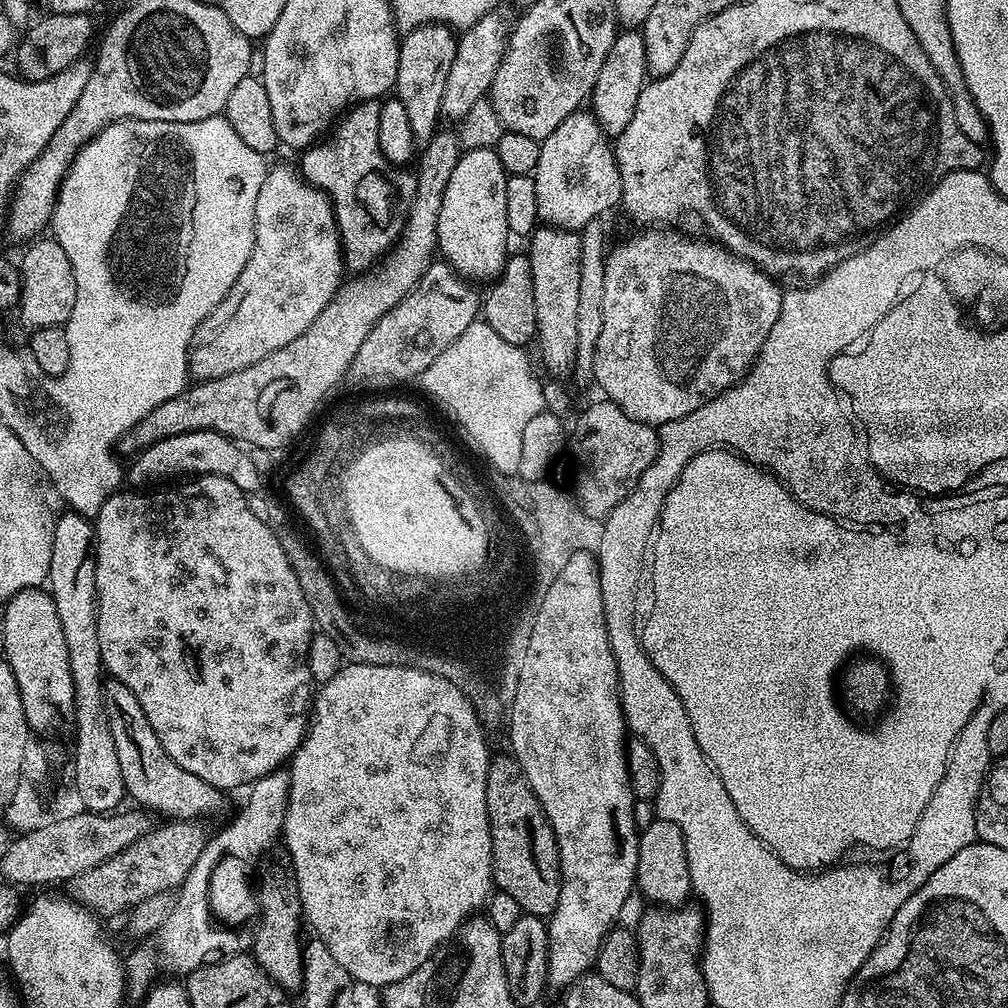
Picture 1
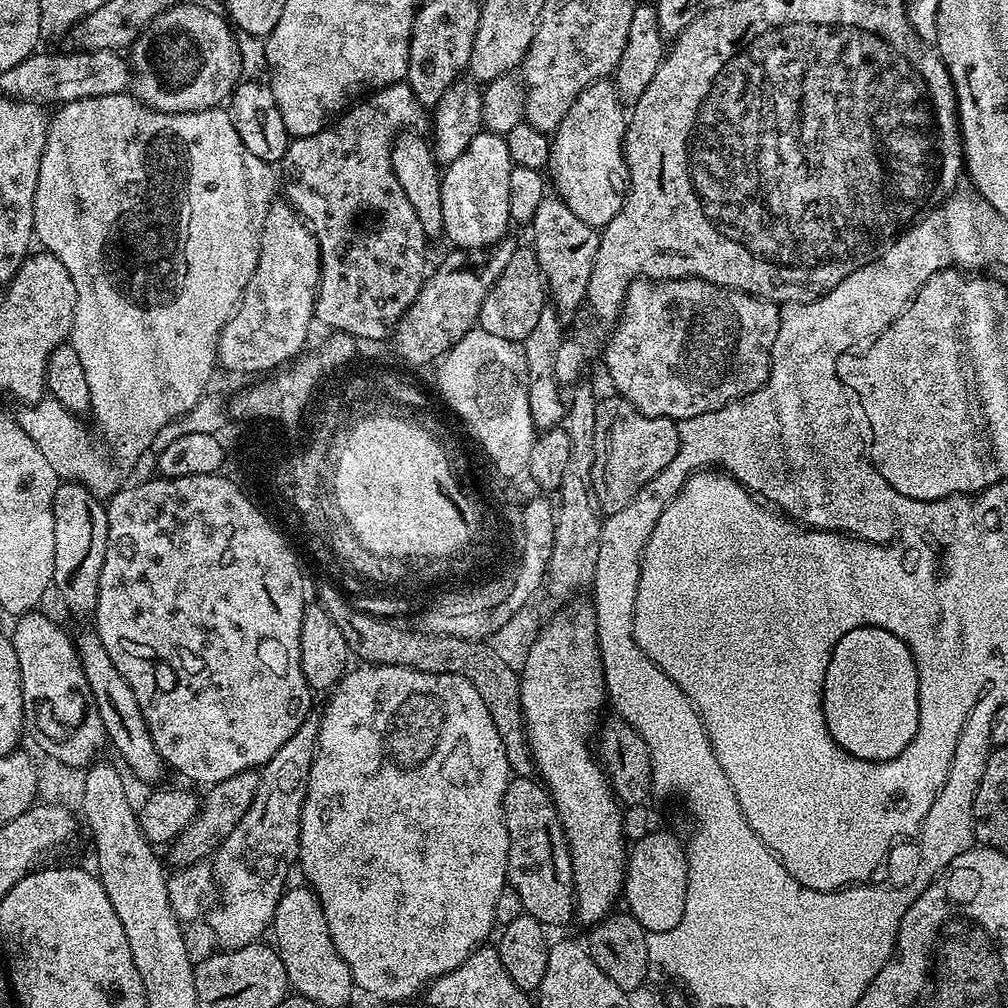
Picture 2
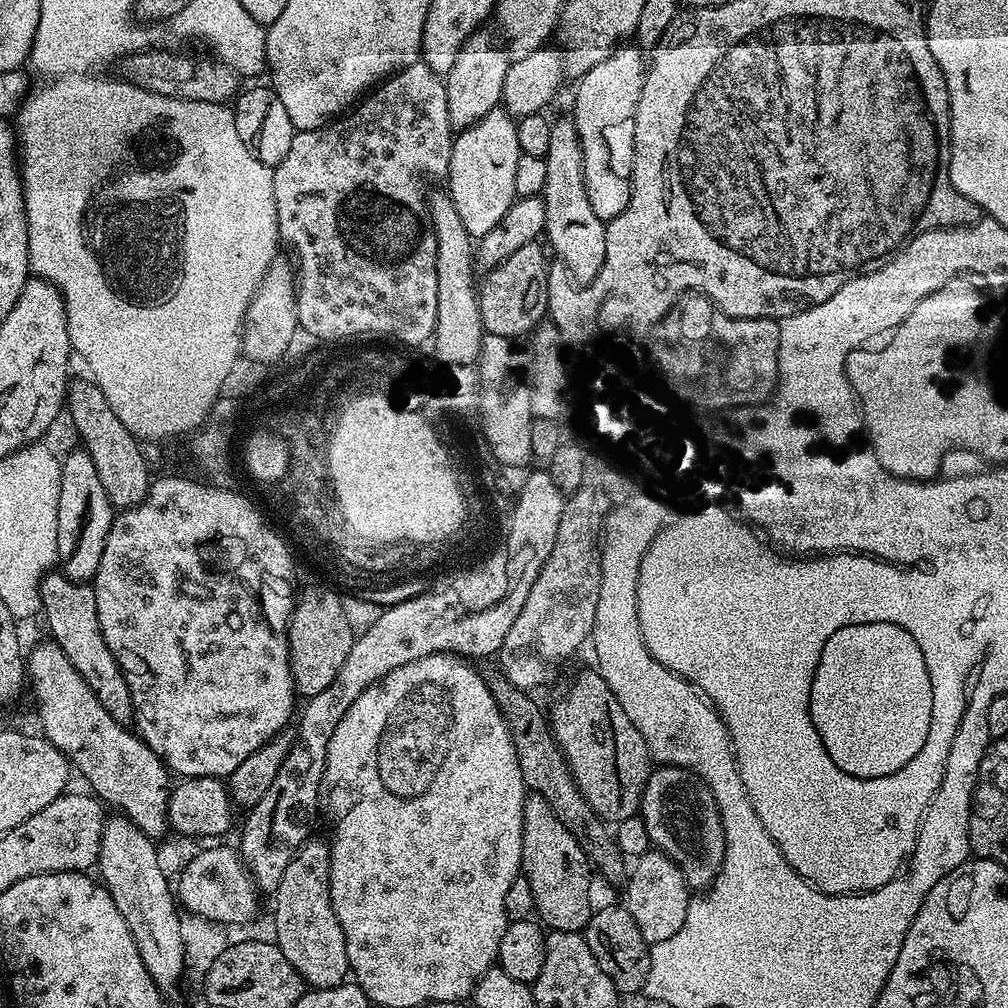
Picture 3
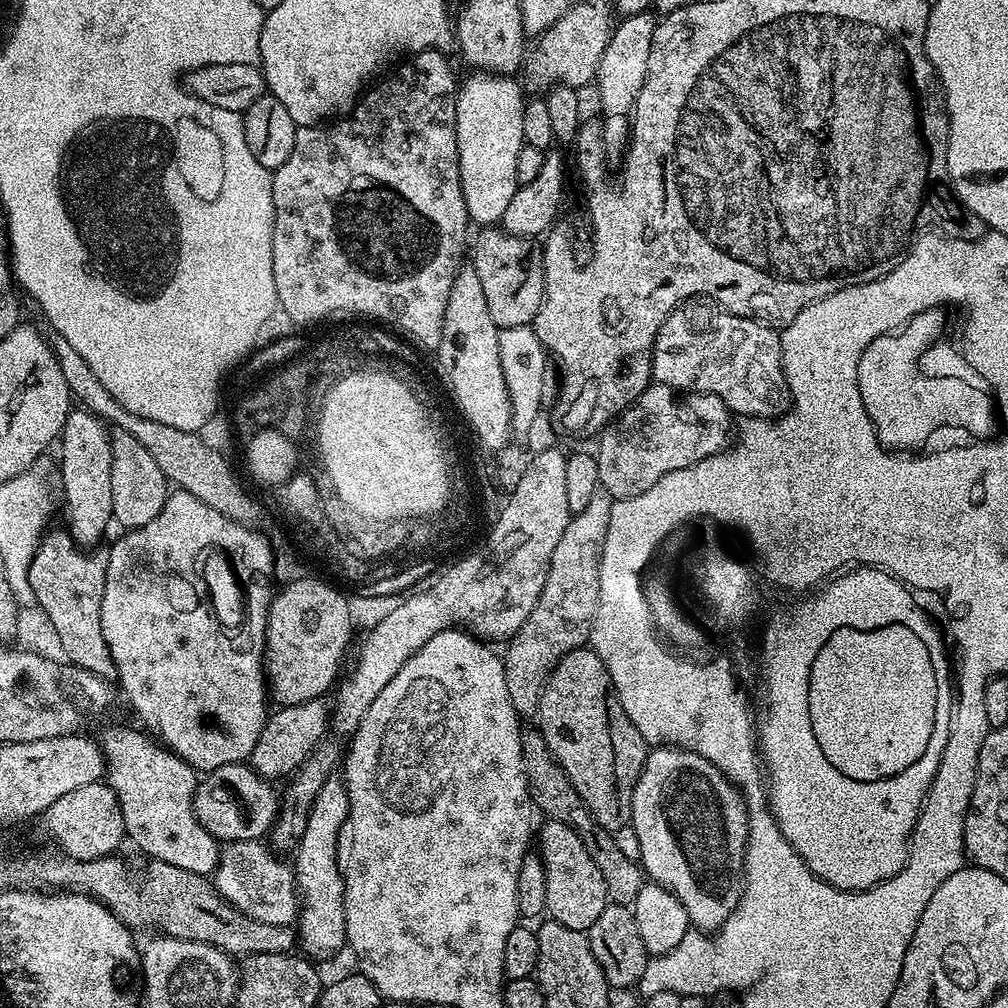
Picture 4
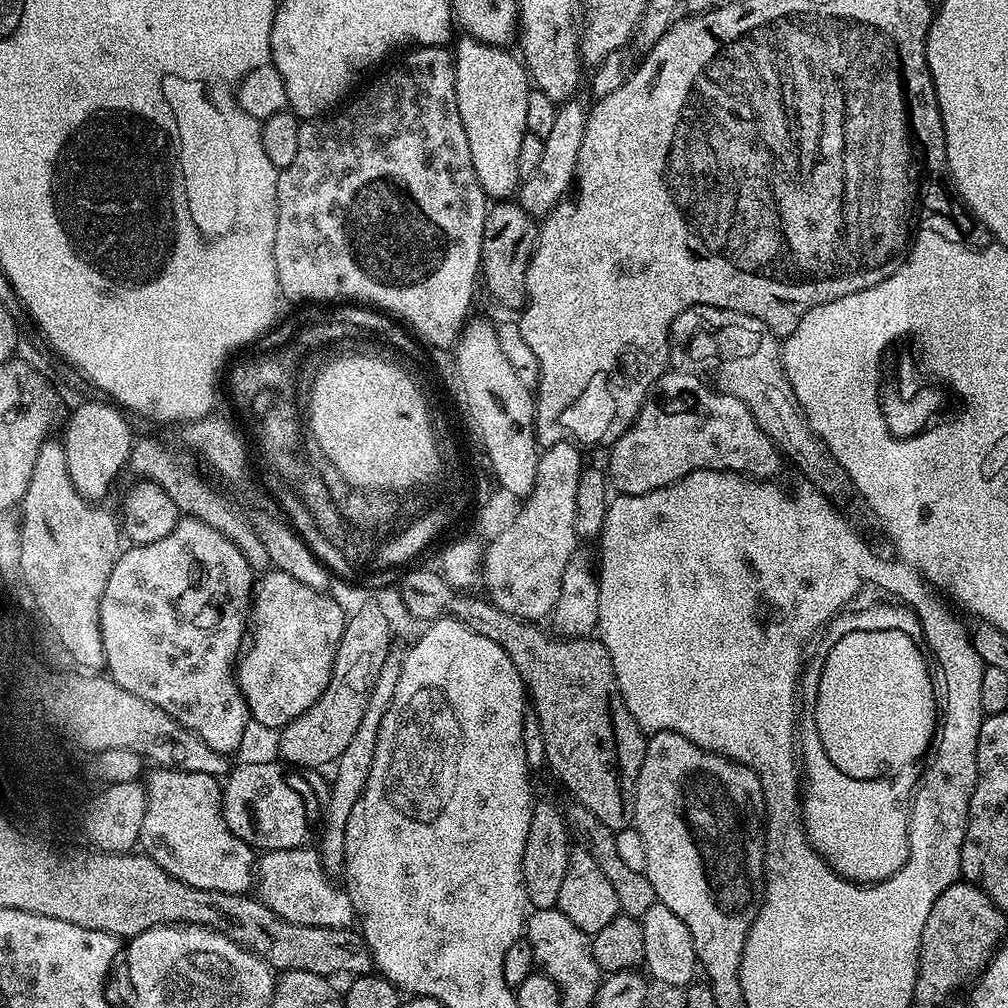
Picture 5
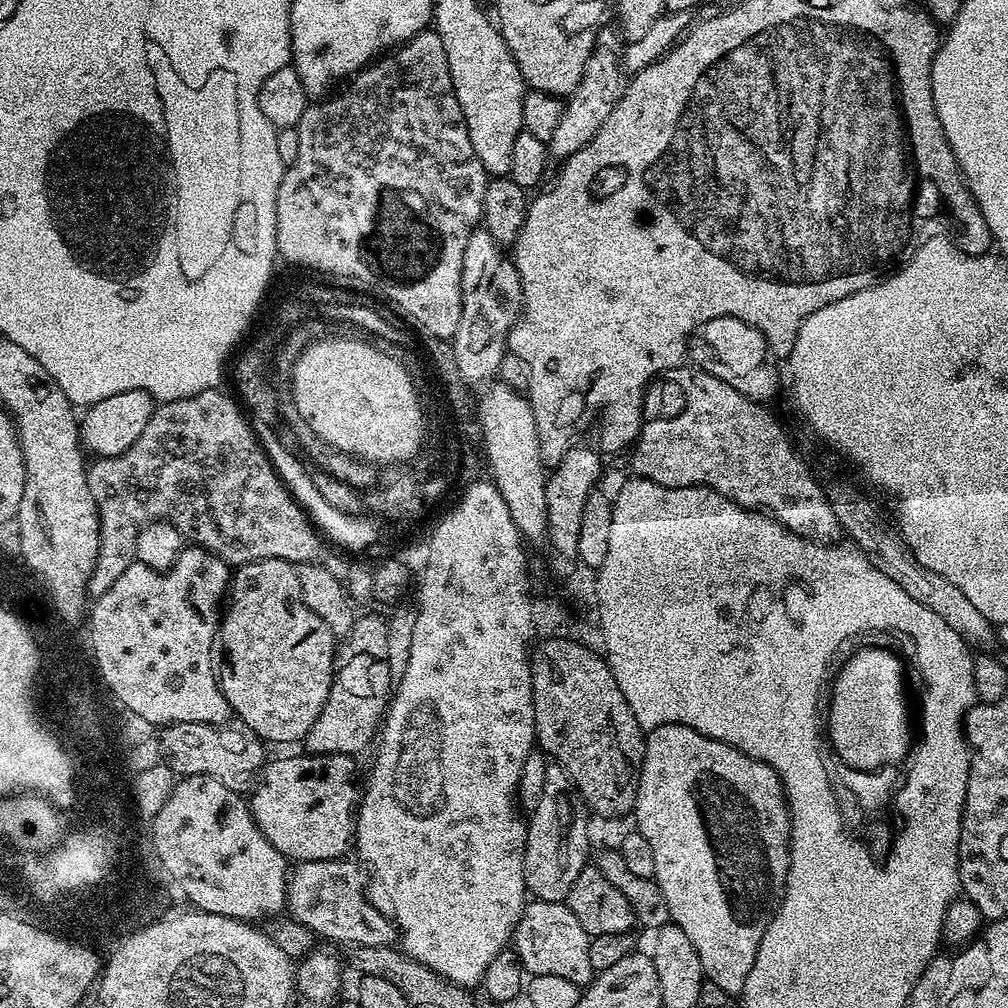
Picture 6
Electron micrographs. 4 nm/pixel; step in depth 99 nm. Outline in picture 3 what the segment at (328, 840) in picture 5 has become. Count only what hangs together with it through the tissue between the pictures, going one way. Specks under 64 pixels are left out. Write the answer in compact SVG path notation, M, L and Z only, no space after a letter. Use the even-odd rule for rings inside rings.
M305 843L286 866L282 882L274 893L276 899L276 936L274 942L286 954L286 962L298 970L309 989L333 988L349 979L346 938L330 902L330 850L328 844Z

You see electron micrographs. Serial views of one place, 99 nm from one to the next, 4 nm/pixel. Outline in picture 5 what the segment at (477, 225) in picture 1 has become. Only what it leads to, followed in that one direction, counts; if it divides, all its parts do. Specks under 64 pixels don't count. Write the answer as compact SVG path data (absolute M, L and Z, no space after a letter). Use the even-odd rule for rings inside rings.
M463 39L455 41L456 94L458 112L470 146L474 174L485 197L508 198L519 189L522 179L518 174L518 149L522 146L522 138L528 133L528 69L515 55L512 57L508 53L507 47L496 48L481 40Z

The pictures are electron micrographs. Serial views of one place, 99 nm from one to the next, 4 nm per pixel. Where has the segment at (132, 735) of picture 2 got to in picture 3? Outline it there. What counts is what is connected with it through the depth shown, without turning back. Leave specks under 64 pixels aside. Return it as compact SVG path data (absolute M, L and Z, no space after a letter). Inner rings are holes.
M53 570L40 583L42 620L48 623L48 632L62 654L70 658L74 670L86 678L94 698L106 706L106 714L119 724L127 725L133 719L132 691L126 686L126 678L110 650L106 638L102 638L102 626L98 622L98 602L94 598L92 584L66 578L63 571Z

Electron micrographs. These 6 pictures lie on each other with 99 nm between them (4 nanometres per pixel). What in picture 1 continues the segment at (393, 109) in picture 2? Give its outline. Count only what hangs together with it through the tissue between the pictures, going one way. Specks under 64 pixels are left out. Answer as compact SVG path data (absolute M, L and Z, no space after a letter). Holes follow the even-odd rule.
M374 100L353 104L323 139L299 153L300 175L322 189L332 202L344 266L352 274L371 269L400 239L416 188L415 177L389 164L378 146L380 105Z

